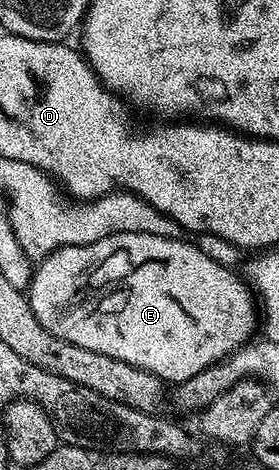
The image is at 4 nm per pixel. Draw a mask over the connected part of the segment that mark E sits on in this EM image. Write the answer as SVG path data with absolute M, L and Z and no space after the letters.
M118 233L105 239L97 239L92 245L70 245L53 251L34 266L31 274L31 286L25 290L27 302L31 305L33 315L45 331L52 333L65 343L73 343L77 347L85 347L85 351L97 351L97 355L109 355L113 359L121 359L133 367L141 367L153 375L157 375L165 383L174 383L193 379L197 371L205 371L213 362L228 357L234 349L240 349L257 333L257 297L250 284L242 276L238 277L232 266L222 265L213 259L198 244L179 241L178 236L162 237L161 235L145 235L144 233Z

